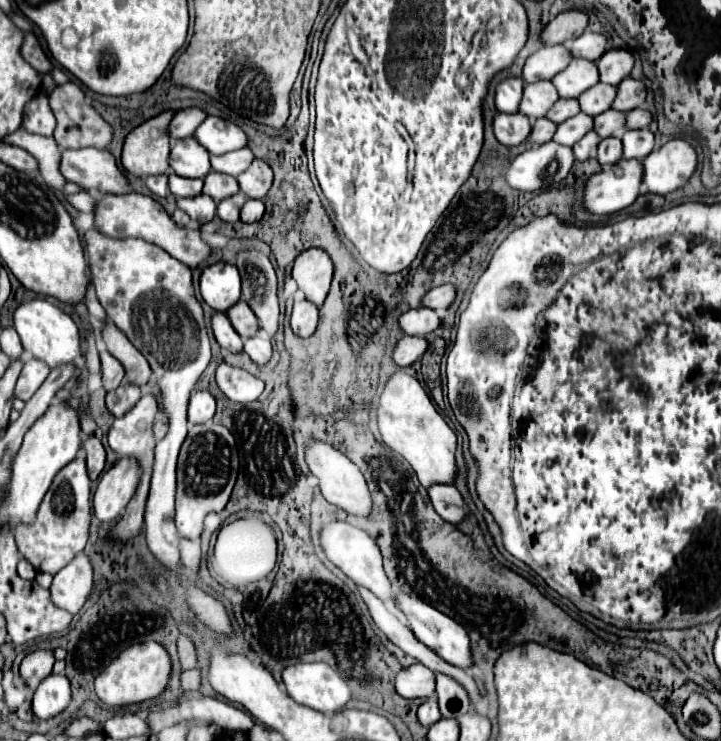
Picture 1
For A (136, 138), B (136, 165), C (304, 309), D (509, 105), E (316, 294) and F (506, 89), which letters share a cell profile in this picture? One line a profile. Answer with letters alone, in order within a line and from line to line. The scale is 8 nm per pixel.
A B
C
D F
E

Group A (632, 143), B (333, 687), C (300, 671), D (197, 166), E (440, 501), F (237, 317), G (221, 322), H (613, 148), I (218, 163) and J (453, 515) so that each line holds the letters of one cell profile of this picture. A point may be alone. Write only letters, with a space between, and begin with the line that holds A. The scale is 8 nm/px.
A
B C
D
E J
F
G
H
I

